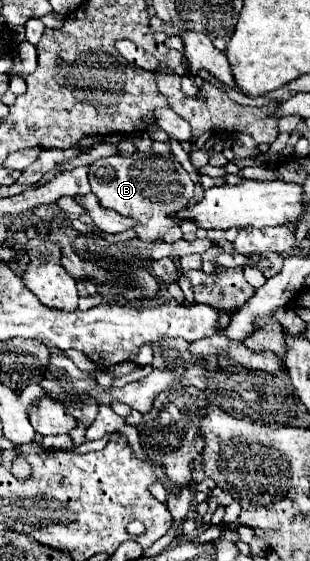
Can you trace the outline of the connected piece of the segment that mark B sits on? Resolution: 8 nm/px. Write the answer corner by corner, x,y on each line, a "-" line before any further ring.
134,152
126,158
100,158
90,166
88,178
100,204
126,218
132,218
136,222
134,232
144,242
154,242
170,228
182,226
184,222
180,222
180,218
172,218
172,214
178,214
184,206
192,204
194,182
172,154

